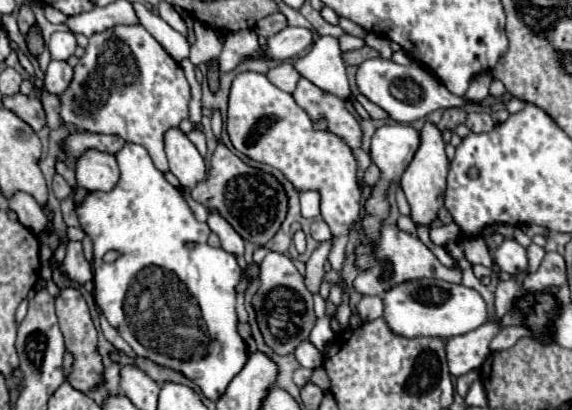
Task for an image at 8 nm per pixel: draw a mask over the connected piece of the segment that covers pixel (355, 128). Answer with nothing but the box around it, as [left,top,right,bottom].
[293,77,361,149]

